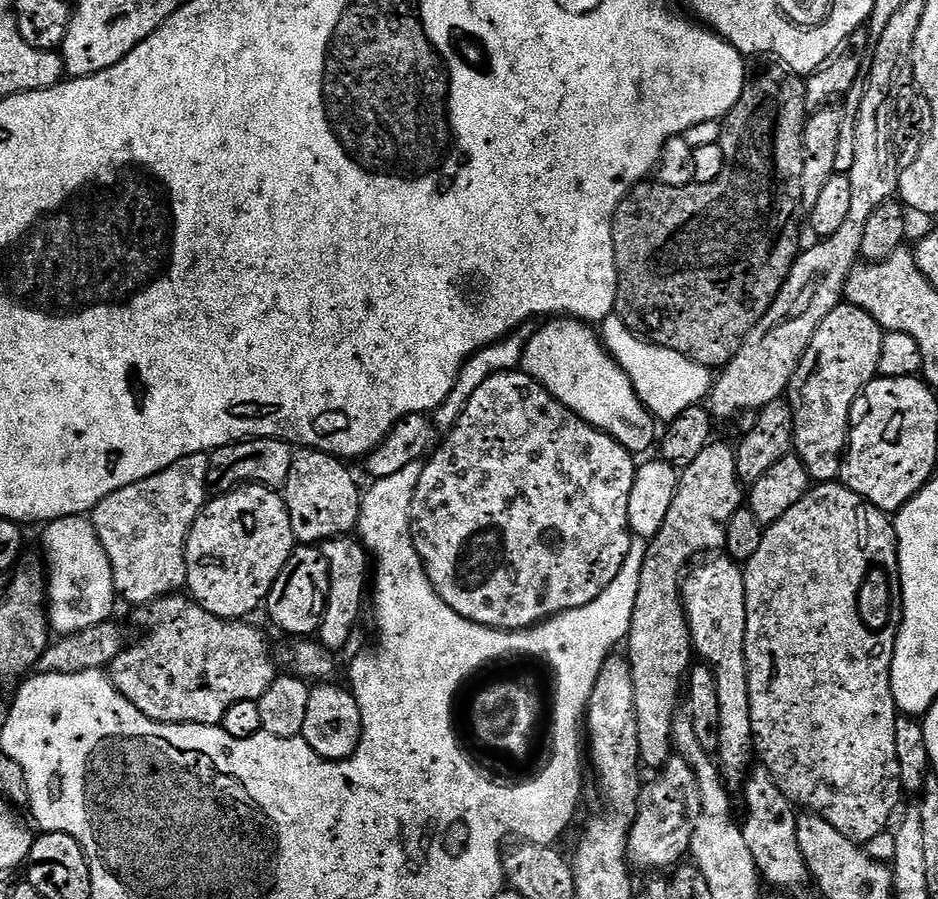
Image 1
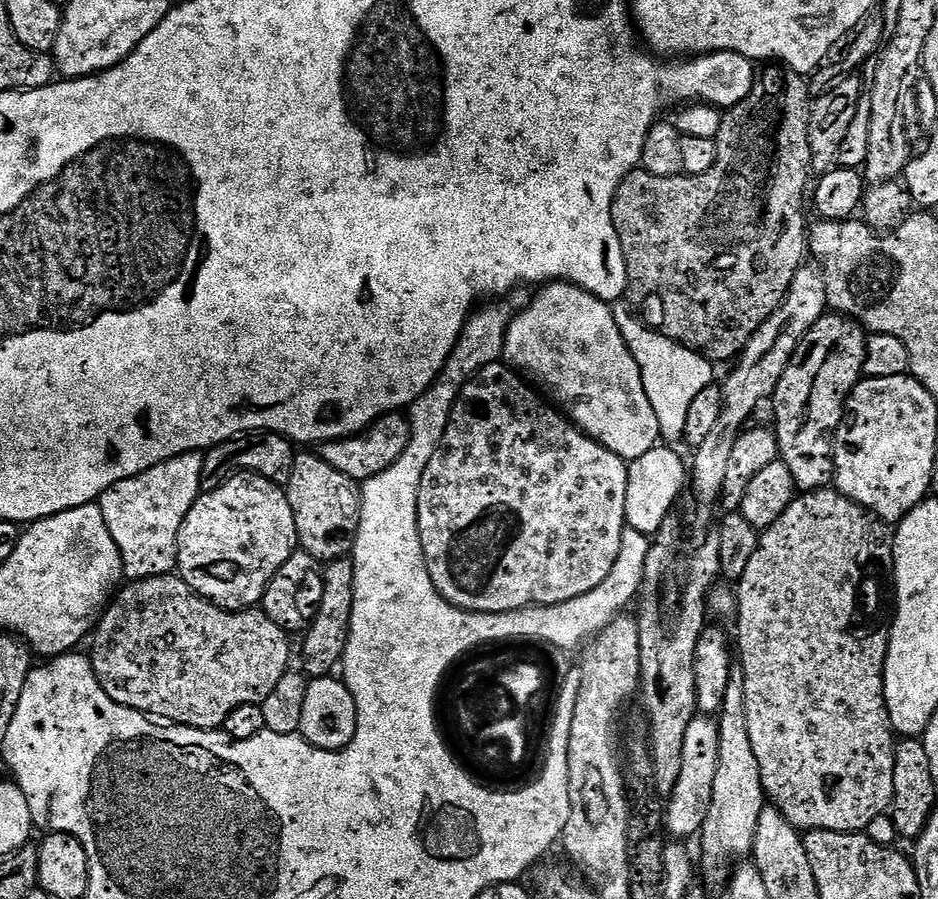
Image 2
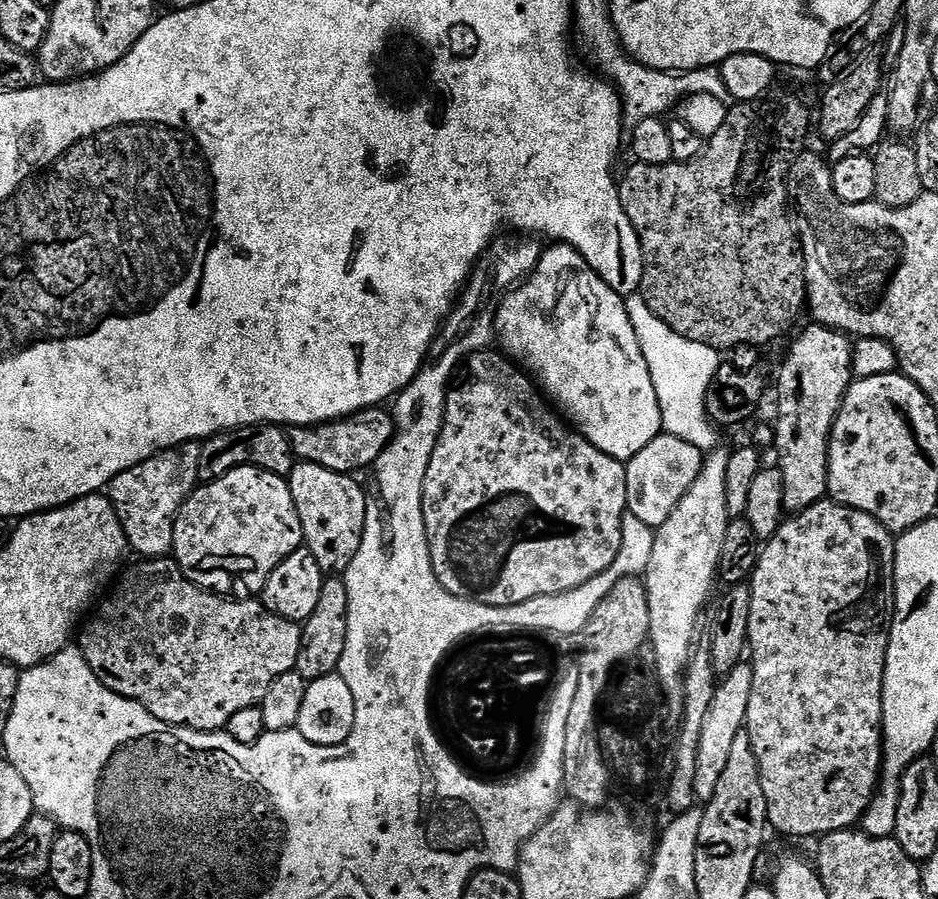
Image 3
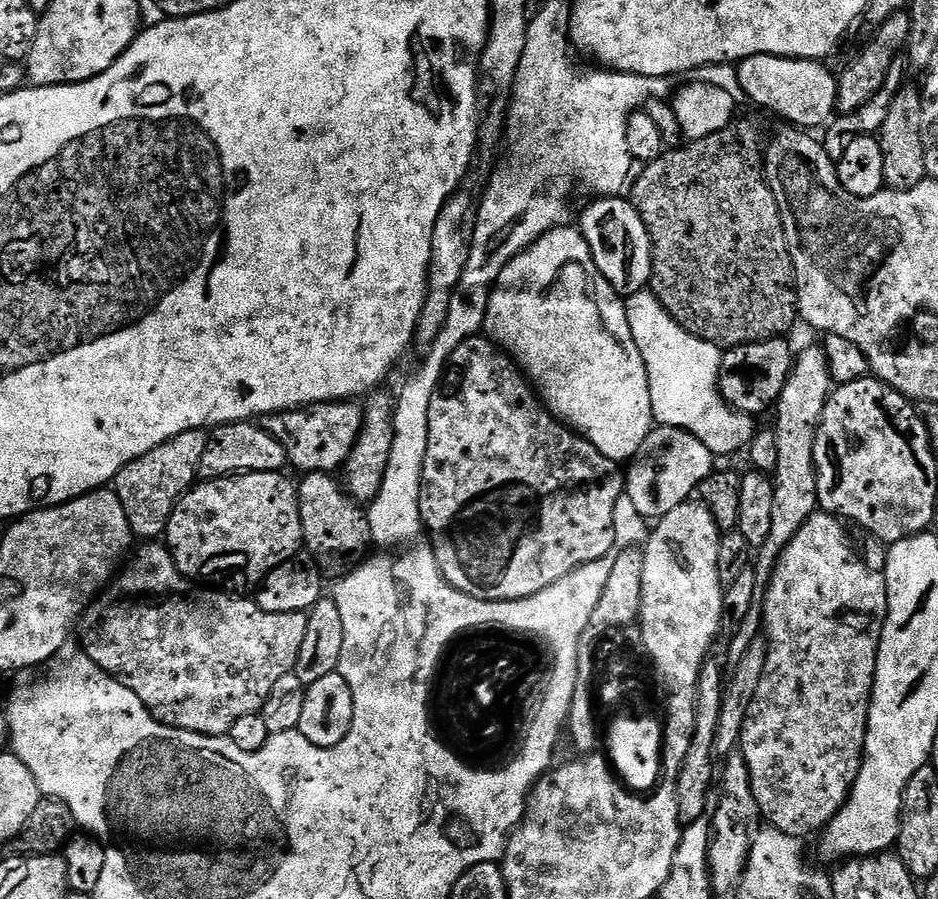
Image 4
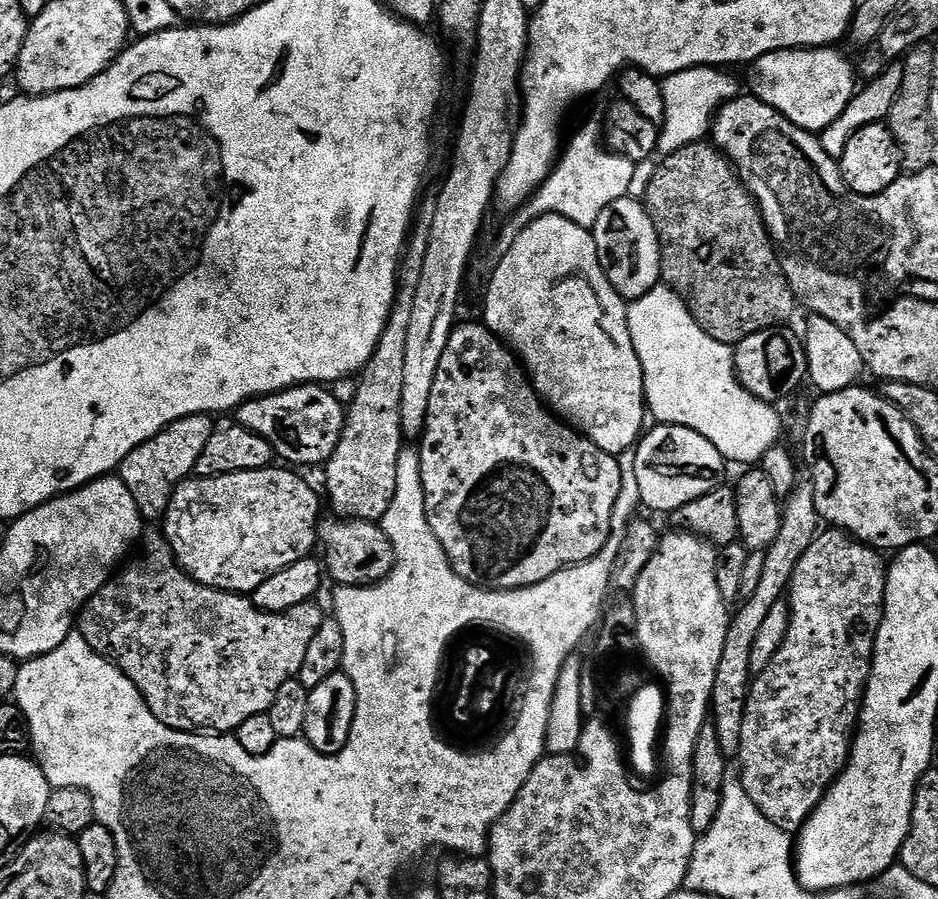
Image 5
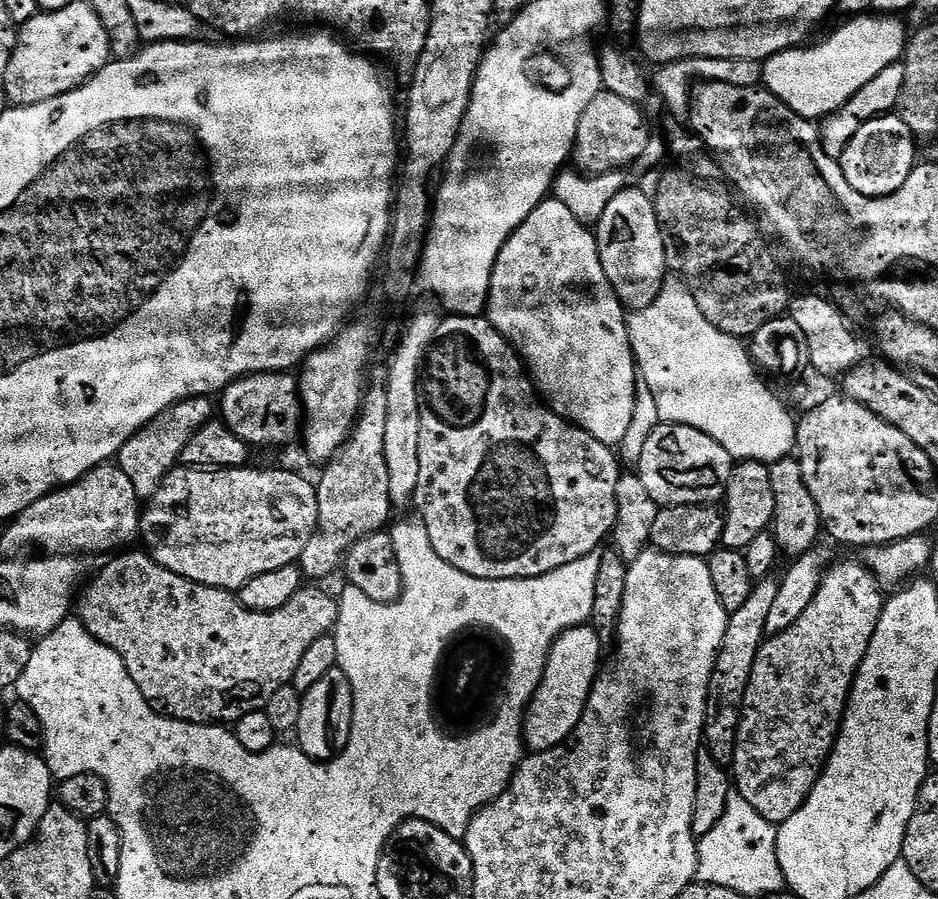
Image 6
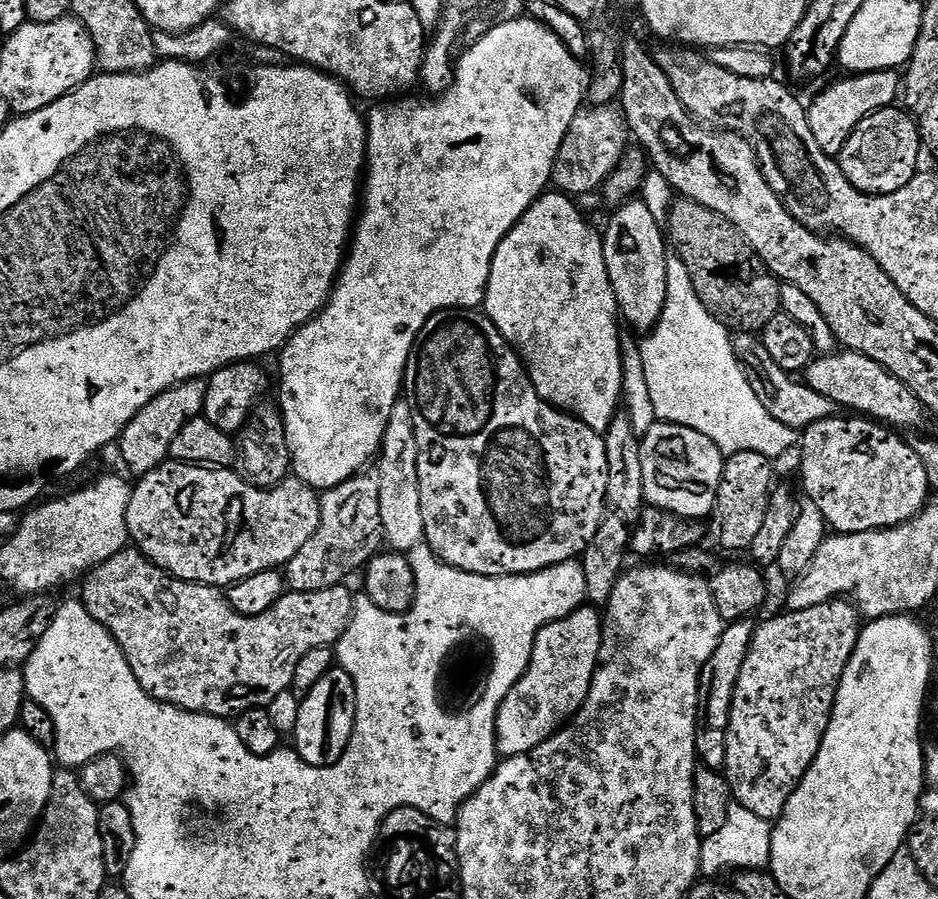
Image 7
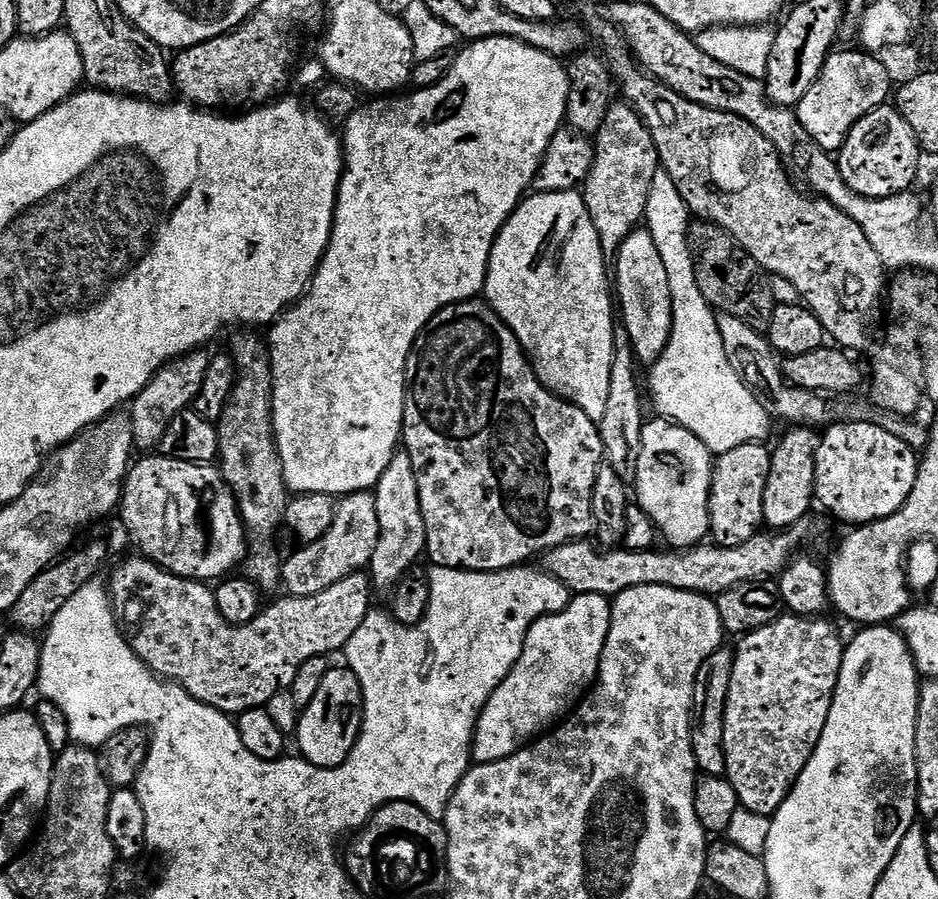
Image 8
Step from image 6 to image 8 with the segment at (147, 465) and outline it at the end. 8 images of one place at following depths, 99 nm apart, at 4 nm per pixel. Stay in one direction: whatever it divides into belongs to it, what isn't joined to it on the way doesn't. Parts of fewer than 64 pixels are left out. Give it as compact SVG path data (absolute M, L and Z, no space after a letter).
M204 350L188 352L170 361L150 378L150 382L131 401L132 438L137 449L156 450L160 447L160 439L166 434L170 422L178 418L178 414L189 411L198 398L198 390L202 390L202 381L206 379L206 370L210 366L212 356Z

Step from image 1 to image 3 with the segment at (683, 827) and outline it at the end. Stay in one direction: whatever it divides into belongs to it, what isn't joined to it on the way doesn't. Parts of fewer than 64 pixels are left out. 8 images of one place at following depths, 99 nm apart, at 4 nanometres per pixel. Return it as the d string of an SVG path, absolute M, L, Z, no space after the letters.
M748 662L734 666L734 670L727 672L717 683L714 702L710 702L710 710L706 710L706 722L702 722L702 738L698 738L698 766L694 774L697 801L706 802L714 798L714 789L726 771L726 762L730 762L734 738L745 731L750 710L750 690L754 690L754 670Z

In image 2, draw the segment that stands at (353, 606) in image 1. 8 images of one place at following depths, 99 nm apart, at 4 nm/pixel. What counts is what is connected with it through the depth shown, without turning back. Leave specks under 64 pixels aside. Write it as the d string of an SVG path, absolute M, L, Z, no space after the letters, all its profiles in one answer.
M341 558L331 561L323 569L323 573L322 606L318 606L318 614L302 636L305 668L303 671L312 678L335 673L335 668L337 671L341 667L348 641L352 607L354 606L354 566L351 559Z

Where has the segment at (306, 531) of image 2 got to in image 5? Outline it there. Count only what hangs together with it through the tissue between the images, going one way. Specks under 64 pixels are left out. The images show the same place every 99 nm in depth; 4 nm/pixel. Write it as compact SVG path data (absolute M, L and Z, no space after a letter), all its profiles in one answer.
M321 519L318 524L318 540L322 548L324 544L322 560L327 575L331 579L333 576L340 586L363 586L383 580L394 563L392 543L386 538L383 527L371 520L331 519Z

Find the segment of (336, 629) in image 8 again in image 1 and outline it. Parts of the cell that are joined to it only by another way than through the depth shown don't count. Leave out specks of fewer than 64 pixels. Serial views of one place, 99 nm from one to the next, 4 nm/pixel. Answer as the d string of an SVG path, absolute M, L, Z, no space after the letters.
M184 594L163 596L160 600L154 600L150 604L137 607L135 612L137 622L140 623L148 633L146 633L137 644L129 643L127 647L125 647L124 652L118 654L118 658L110 665L110 679L116 689L118 689L133 706L138 710L142 710L142 714L146 714L152 720L162 724L210 724L216 726L223 721L226 710L230 710L230 706L234 706L234 702L246 702L247 700L259 702L262 698L262 694L266 694L266 690L276 680L278 669L276 669L275 662L272 661L272 652L268 649L268 640L254 625L248 624L252 622L245 622L243 619L224 620L220 616L210 614L203 606Z

